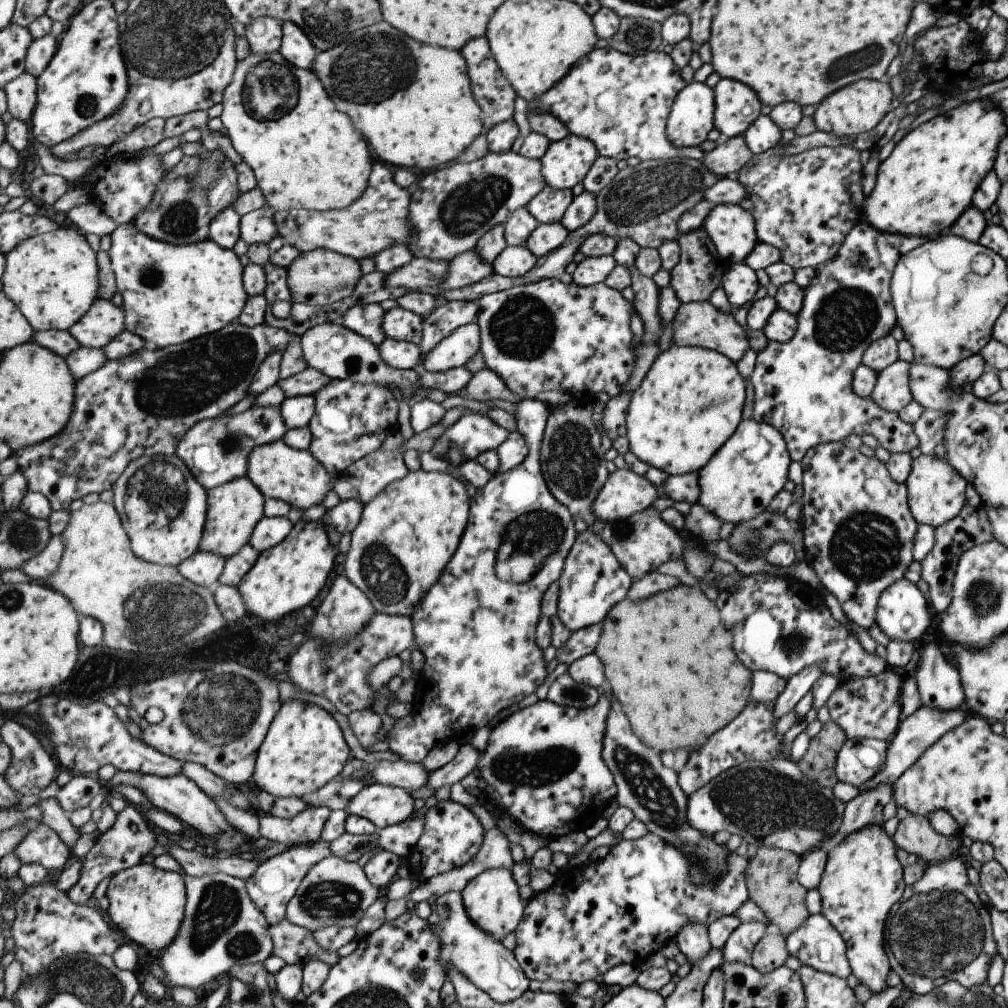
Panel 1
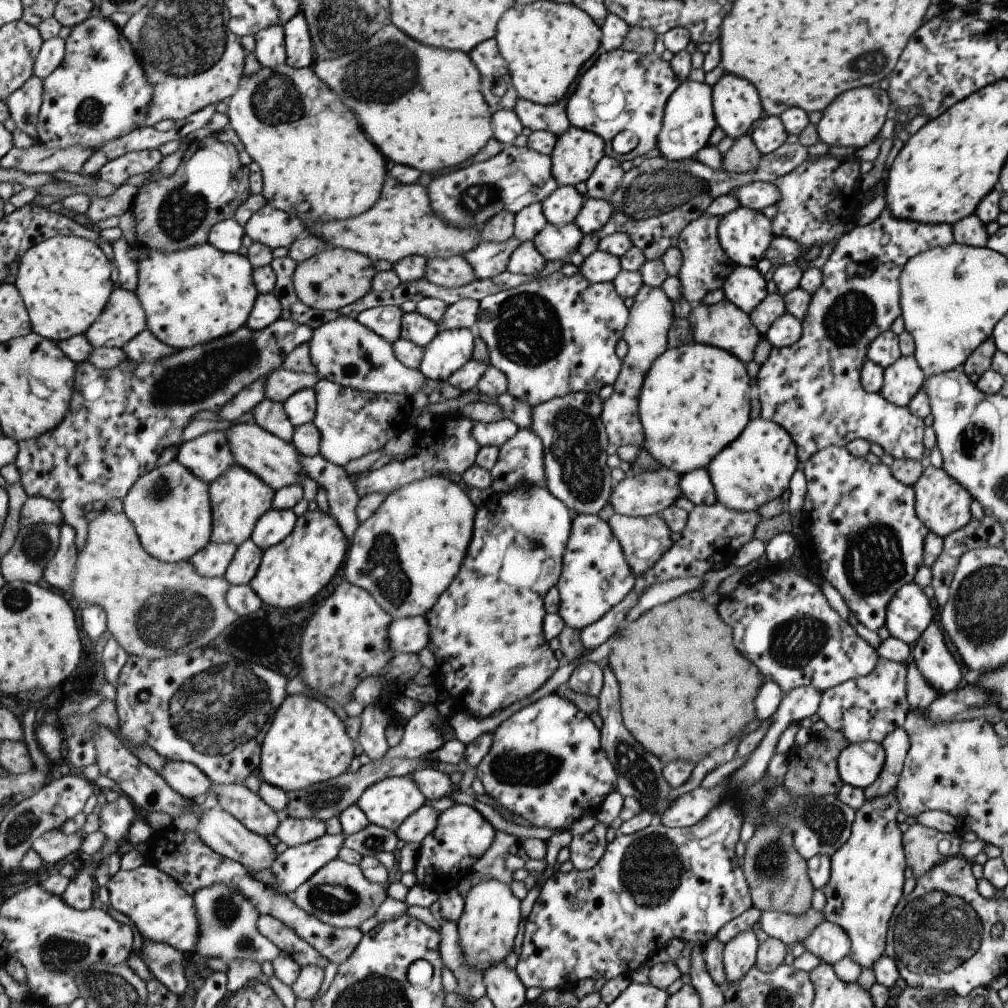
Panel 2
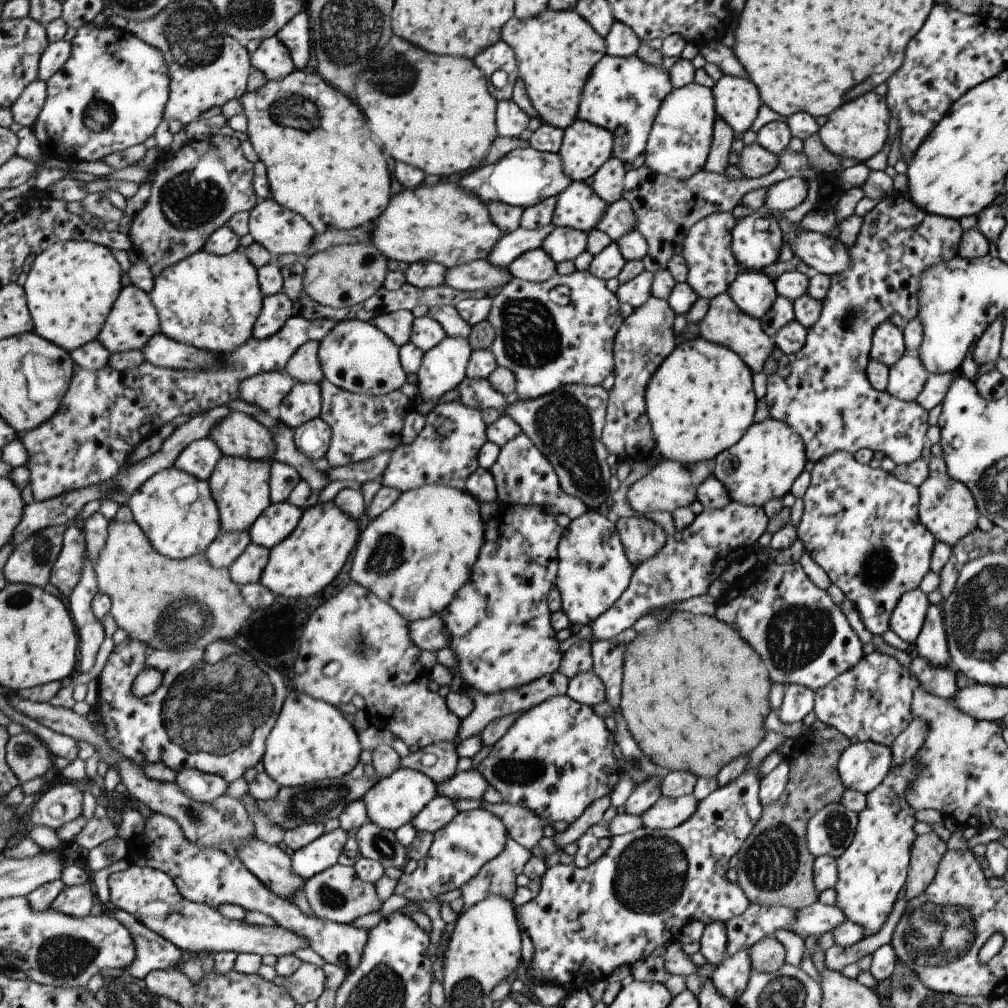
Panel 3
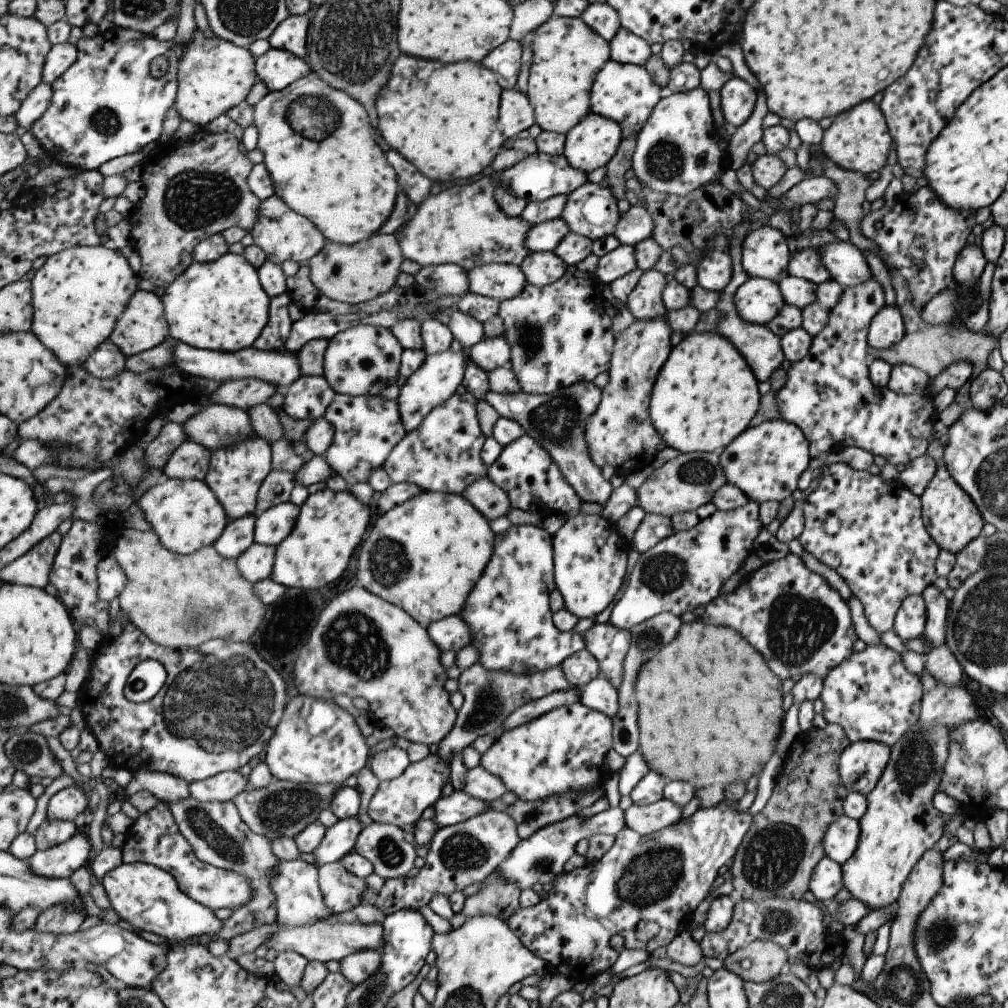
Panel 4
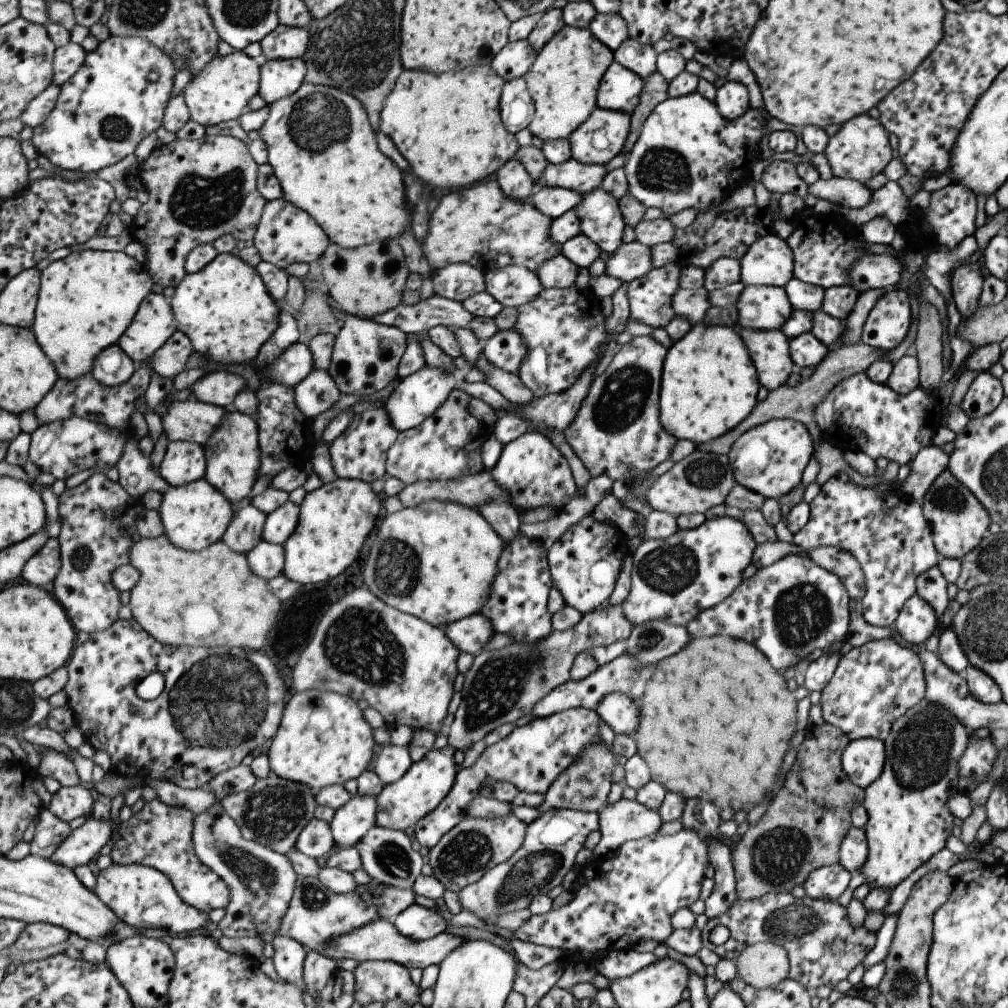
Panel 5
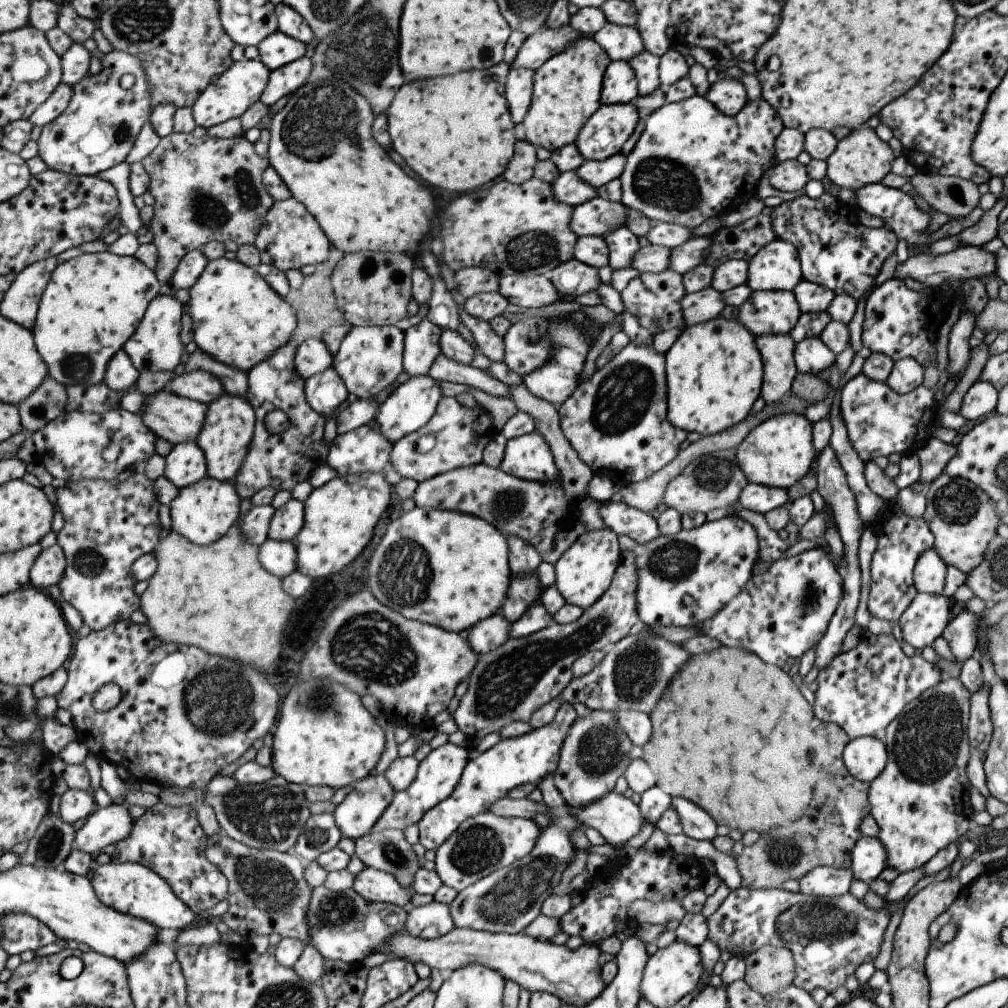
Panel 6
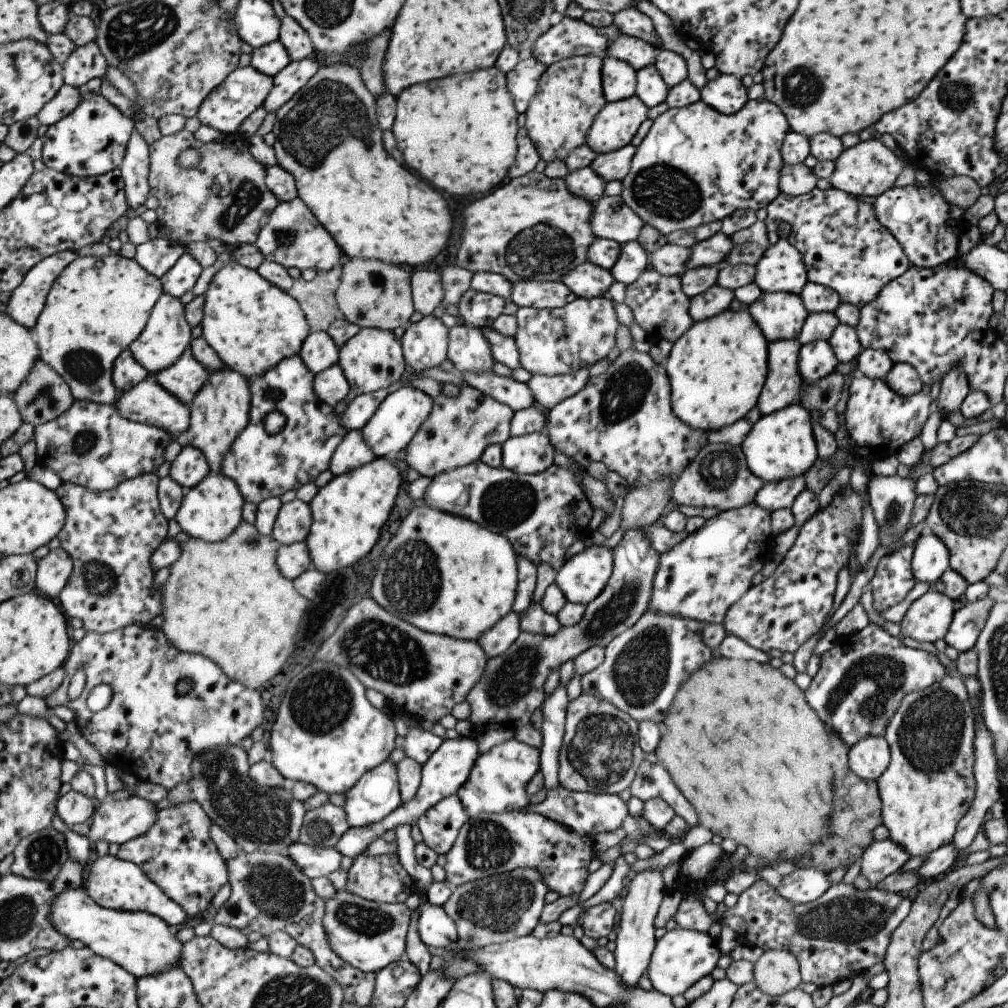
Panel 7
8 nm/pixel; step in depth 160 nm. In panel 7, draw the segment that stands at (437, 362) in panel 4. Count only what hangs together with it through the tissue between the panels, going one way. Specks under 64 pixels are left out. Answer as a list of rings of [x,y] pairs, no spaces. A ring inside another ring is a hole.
[[[399,387],[385,397],[374,417],[363,427],[364,437],[378,457],[389,457],[402,448],[419,432],[425,420],[431,416],[432,398],[413,387]]]

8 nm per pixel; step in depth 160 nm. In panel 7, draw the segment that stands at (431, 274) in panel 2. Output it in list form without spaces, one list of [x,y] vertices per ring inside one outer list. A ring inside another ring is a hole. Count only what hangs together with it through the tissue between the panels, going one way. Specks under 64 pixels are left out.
[[[522,280],[512,283],[509,300],[518,307],[556,309],[575,300],[575,295],[563,281]]]

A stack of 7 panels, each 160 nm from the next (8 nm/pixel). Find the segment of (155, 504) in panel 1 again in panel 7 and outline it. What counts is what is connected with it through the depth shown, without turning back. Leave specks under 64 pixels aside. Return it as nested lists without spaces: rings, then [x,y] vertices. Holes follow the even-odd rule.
[[[222,472],[213,473],[195,489],[188,489],[182,507],[175,518],[181,530],[192,538],[209,542],[224,541],[235,533],[244,520],[244,508],[247,505],[240,486]]]

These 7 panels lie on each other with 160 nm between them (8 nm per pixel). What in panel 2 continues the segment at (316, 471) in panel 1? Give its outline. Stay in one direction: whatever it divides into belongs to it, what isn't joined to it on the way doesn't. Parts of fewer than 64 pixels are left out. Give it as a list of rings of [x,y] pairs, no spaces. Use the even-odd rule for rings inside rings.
[[[255,420],[231,425],[226,429],[226,432],[230,439],[232,453],[236,458],[236,464],[259,475],[276,492],[279,489],[291,486],[293,483],[299,483],[300,476],[307,475],[300,461],[300,451],[296,449],[296,446],[293,443],[285,442],[285,440],[275,436],[275,434],[271,434]]]

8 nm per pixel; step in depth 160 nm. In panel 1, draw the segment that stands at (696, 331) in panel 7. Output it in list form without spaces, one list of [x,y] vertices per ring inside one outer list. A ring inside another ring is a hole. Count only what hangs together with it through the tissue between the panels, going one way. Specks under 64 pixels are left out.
[[[672,344],[655,357],[627,405],[628,449],[668,475],[698,471],[734,433],[743,398],[744,379],[734,362],[708,348]]]

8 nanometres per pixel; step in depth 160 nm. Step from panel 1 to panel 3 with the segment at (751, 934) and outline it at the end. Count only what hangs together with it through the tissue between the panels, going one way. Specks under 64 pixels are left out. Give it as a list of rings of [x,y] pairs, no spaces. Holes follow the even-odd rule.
[[[743,949],[733,956],[725,956],[712,972],[709,980],[716,992],[734,1006],[737,998],[744,991],[751,973],[748,949]]]

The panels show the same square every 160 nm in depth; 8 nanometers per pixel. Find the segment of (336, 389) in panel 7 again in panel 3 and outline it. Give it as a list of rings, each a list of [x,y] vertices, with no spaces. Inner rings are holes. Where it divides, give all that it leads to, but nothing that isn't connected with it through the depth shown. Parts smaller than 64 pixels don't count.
[[[298,381],[276,412],[278,418],[294,430],[319,417],[322,413],[320,385]]]

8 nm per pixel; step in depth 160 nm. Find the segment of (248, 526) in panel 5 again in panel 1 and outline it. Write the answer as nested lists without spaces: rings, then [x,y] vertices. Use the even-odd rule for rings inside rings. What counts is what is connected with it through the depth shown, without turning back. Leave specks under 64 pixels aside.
[[[199,550],[178,567],[185,578],[198,585],[214,588],[219,583],[226,562],[227,558],[216,552]]]

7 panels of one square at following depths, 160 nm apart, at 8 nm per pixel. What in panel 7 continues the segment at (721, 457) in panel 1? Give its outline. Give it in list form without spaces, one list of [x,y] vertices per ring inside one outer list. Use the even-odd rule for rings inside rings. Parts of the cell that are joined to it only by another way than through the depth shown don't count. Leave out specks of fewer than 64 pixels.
[[[795,401],[777,412],[760,415],[740,444],[747,468],[764,483],[802,476],[815,462],[817,445],[810,412]]]

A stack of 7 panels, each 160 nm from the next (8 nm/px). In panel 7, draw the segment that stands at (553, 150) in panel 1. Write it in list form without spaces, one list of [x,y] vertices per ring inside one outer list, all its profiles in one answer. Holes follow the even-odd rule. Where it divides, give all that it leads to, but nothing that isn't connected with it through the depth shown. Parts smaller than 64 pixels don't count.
[[[635,94],[623,100],[606,102],[593,119],[592,125],[586,134],[585,144],[596,155],[619,150],[631,142],[631,138],[635,136],[639,124],[646,119],[647,113],[648,108]]]

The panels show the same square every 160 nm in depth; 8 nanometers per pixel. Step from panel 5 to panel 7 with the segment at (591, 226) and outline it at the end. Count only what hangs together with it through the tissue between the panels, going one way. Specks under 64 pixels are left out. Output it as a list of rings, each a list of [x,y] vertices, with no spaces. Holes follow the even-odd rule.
[[[636,240],[623,243],[620,245],[617,260],[609,272],[615,281],[627,286],[635,282],[639,274],[645,270],[646,256],[646,252]]]

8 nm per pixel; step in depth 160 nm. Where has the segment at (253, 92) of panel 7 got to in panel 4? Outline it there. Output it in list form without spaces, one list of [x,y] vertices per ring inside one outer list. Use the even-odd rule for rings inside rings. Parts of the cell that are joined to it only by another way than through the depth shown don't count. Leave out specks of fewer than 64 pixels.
[[[198,31],[187,48],[179,47],[179,50],[180,88],[175,107],[179,109],[183,119],[201,128],[245,102],[255,83],[260,80],[256,69],[257,58],[252,51],[215,35],[205,38]]]

